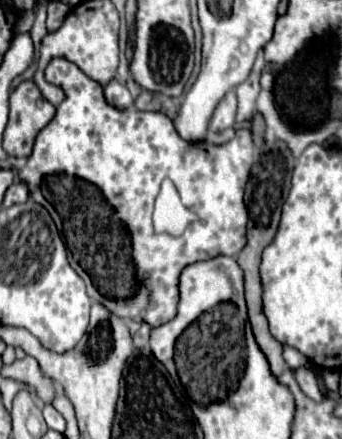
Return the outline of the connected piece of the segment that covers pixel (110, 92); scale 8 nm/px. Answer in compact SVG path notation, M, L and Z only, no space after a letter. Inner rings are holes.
M111 79L111 81L105 85L105 99L107 99L111 105L119 107L119 109L133 107L133 97L131 97L129 89L127 89L123 83L119 83L117 79Z

